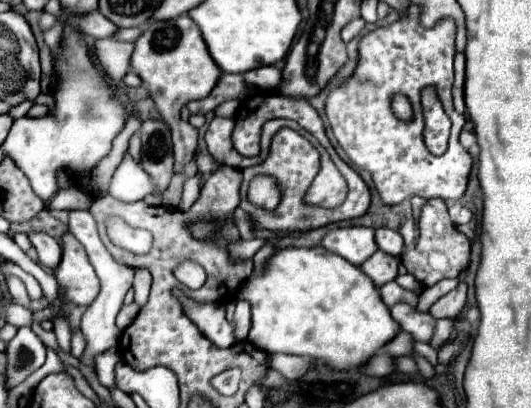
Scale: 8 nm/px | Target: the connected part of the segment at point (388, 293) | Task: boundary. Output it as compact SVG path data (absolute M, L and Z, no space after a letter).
M386 282L386 284L380 288L380 296L382 296L382 300L384 300L388 306L394 306L396 302L408 302L408 304L412 304L412 306L418 304L418 294L400 288L396 282Z

